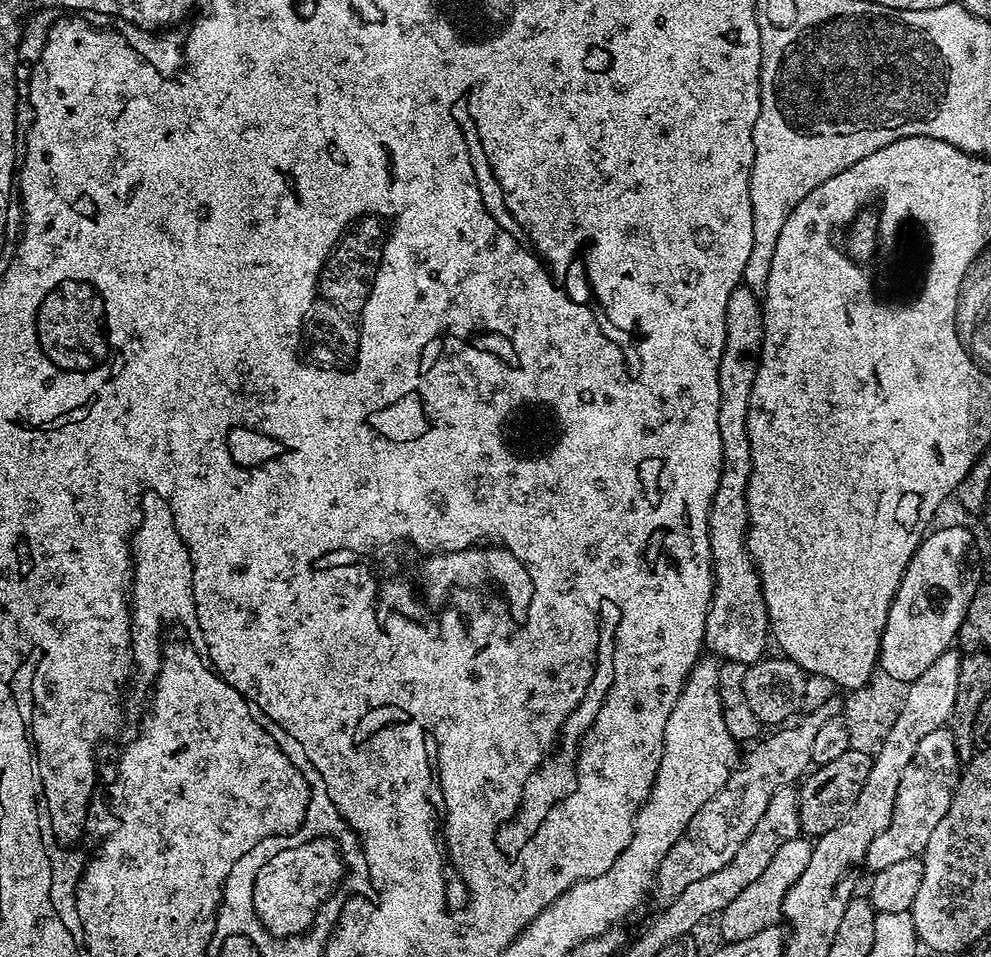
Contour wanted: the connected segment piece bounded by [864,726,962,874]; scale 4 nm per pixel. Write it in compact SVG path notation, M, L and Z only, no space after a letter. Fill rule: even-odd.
M951 727L933 730L918 742L918 750L914 752L914 758L910 758L910 766L906 766L906 774L902 774L902 782L898 784L898 798L894 802L890 826L886 826L886 830L870 842L870 850L866 850L864 868L870 870L869 873L881 872L886 866L894 866L894 862L903 862L905 858L923 853L926 842L930 842L930 834L934 834L938 822L942 822L946 810L950 810L961 775L962 761Z

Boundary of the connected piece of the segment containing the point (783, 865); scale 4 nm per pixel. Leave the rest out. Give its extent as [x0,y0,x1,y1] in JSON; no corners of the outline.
[719,838,812,941]

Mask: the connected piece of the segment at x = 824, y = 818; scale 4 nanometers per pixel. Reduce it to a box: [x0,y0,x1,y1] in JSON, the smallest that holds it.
[798,746,872,838]

